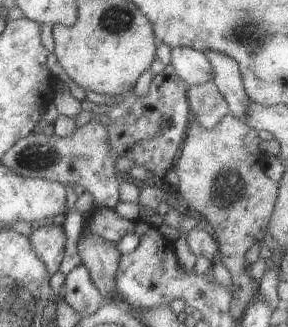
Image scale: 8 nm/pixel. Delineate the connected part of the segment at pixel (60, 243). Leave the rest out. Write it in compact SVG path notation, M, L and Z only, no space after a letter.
M43 223L35 225L29 236L31 246L39 260L47 266L47 272L53 276L59 271L59 266L65 256L65 242L67 236L62 226L46 226Z

